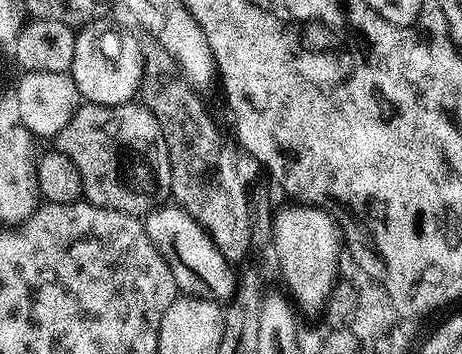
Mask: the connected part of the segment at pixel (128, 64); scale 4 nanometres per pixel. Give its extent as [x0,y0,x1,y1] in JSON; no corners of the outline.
[70,19,142,105]

